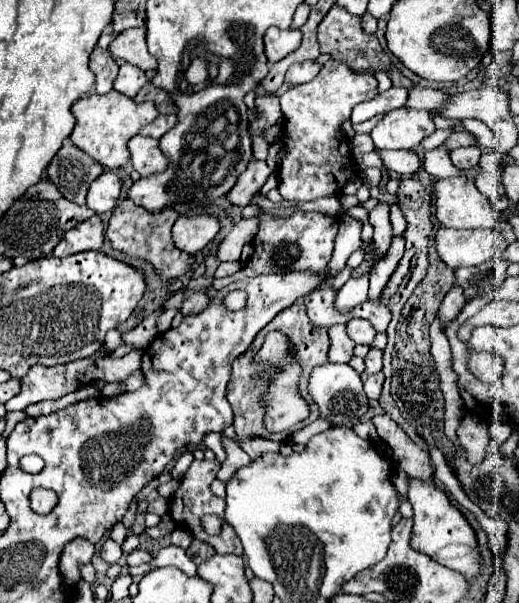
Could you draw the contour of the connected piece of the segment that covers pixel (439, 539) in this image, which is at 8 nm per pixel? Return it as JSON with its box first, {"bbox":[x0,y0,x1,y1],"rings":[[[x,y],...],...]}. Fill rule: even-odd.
{"bbox":[408,477,480,579],"rings":[[[408,477],[408,501],[414,511],[414,527],[410,547],[436,559],[440,565],[446,565],[454,571],[460,571],[466,579],[474,579],[480,573],[480,553],[476,545],[476,535],[462,513],[446,499],[446,493],[436,485]]]}

